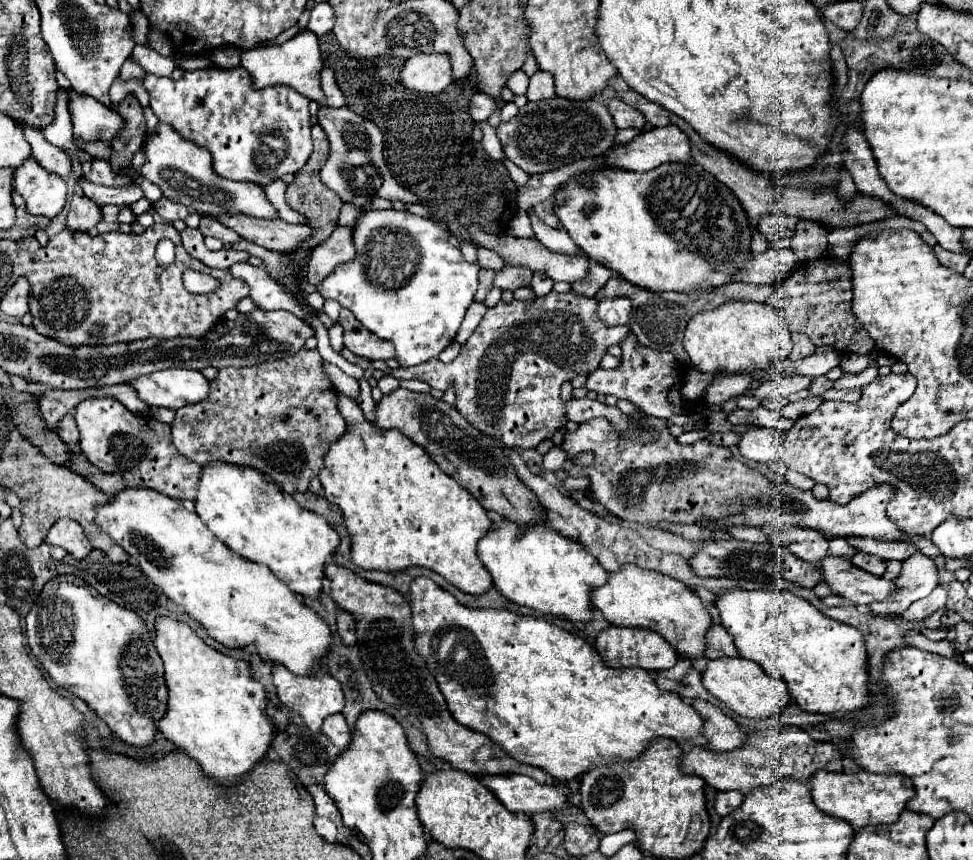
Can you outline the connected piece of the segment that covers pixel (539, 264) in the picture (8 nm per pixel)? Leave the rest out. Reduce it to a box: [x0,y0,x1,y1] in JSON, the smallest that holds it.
[467,223,589,283]

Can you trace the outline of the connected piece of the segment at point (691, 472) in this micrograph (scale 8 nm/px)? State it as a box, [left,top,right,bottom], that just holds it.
[563,409,901,539]

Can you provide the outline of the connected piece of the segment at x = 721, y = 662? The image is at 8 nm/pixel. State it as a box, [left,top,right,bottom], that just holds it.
[703,657,789,717]

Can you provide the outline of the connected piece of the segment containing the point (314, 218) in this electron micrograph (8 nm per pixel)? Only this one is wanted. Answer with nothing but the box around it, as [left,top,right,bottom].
[285,125,341,249]

